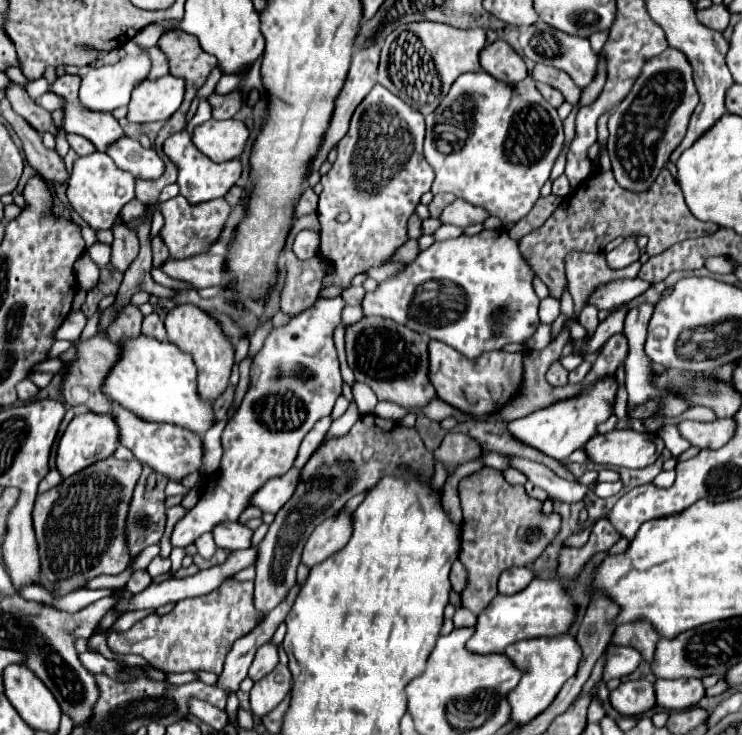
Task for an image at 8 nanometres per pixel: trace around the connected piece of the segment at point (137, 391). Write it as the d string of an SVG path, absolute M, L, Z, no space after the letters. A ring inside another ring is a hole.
M144 335L126 341L122 351L120 361L114 365L102 387L108 397L138 417L144 417L144 421L172 421L172 425L192 429L192 433L200 435L216 423L214 405L204 401L196 389L198 369L188 353L168 341L156 341Z

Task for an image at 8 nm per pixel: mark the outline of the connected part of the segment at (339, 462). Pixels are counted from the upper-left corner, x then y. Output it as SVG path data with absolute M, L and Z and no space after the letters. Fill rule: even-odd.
M372 413L362 415L346 435L326 439L312 453L308 463L302 467L292 499L288 499L288 503L276 513L266 537L258 545L254 605L260 613L260 621L278 603L282 603L294 587L300 555L312 529L316 529L324 517L338 513L348 499L374 487L382 475L396 473L396 467L402 463L422 473L422 477L430 477L434 471L434 455L424 447L416 427L404 427L394 419L384 419Z

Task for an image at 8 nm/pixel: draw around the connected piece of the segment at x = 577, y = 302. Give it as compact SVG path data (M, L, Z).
M570 253L566 257L566 277L568 277L568 291L574 299L574 319L572 321L578 321L594 289L598 289L600 285L606 285L608 281L632 279L638 275L640 267L642 263L636 261L620 271L612 271L608 269L602 253Z

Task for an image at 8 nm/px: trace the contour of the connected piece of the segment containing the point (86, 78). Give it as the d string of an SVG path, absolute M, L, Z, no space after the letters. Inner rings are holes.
M128 41L126 45L124 45L124 49L126 49L126 59L122 59L122 61L118 61L118 63L114 63L114 65L104 65L104 67L90 67L90 65L84 67L76 67L76 66L60 66L56 68L57 76L61 77L63 75L63 71L66 71L68 75L80 75L82 77L82 85L80 85L80 93L78 93L78 101L84 105L84 107L88 107L88 109L92 109L92 111L114 111L114 109L118 109L118 107L124 107L124 105L128 105L128 101L130 101L130 93L132 93L132 89L142 81L142 79L146 79L146 75L148 75L148 71L150 71L150 59L146 57L146 53L138 47L138 45L134 45L132 41Z

